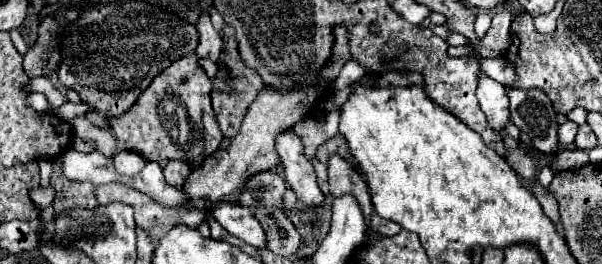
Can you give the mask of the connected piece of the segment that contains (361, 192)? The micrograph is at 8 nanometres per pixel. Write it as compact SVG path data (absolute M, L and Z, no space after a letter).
M339 155L331 157L329 161L329 187L331 187L331 195L333 197L343 197L343 195L351 195L355 197L355 201L359 203L365 221L371 221L373 215L373 203L371 203L371 195L367 191L367 183L361 177L361 173L357 169L353 169L349 163L345 163L343 159L339 159Z

